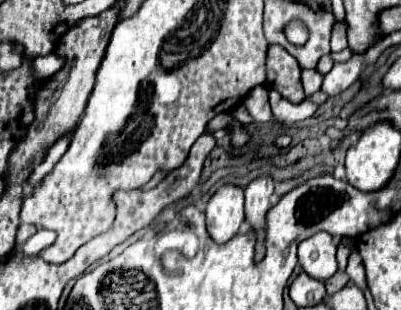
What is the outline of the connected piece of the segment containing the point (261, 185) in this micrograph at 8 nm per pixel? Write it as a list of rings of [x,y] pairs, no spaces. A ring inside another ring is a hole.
[[[261,177],[249,183],[245,189],[245,221],[255,233],[257,245],[255,245],[255,263],[259,263],[265,257],[265,215],[271,209],[271,195],[273,195],[273,179]]]

